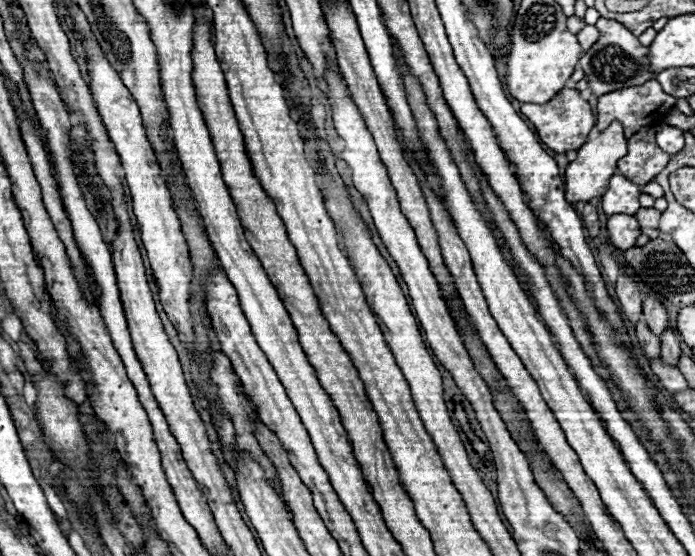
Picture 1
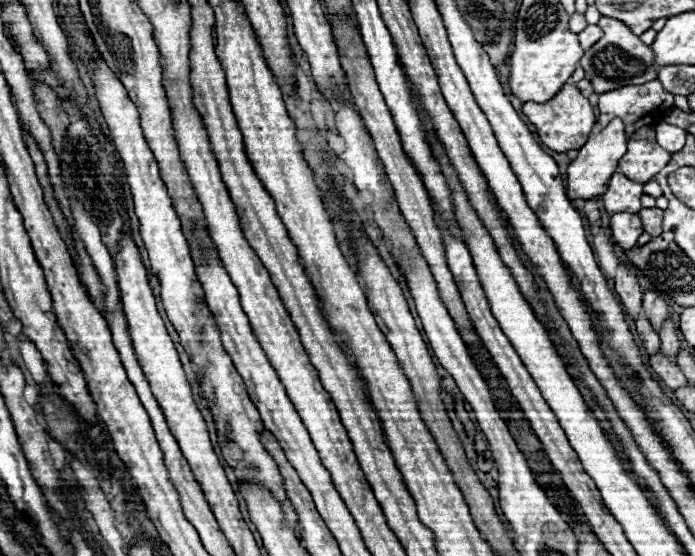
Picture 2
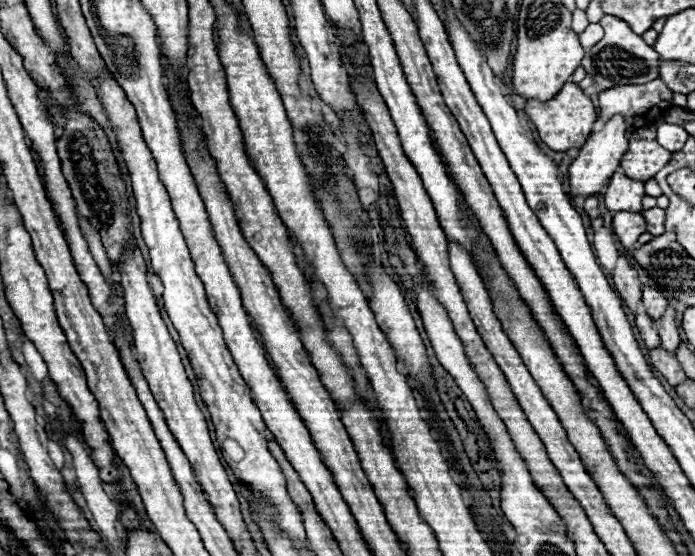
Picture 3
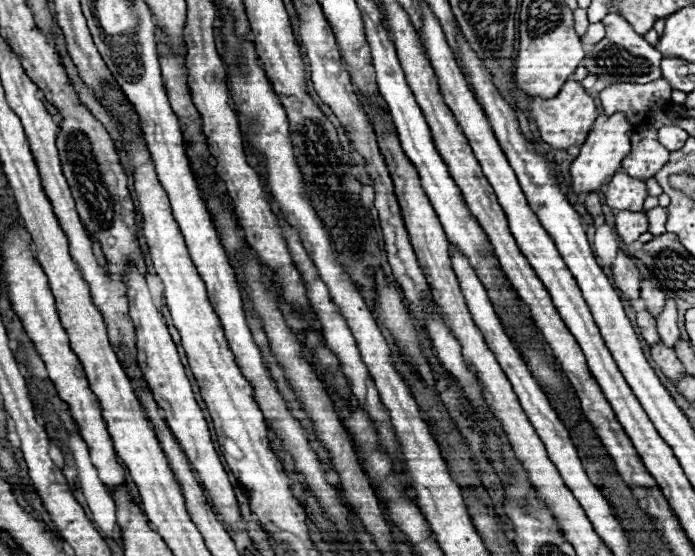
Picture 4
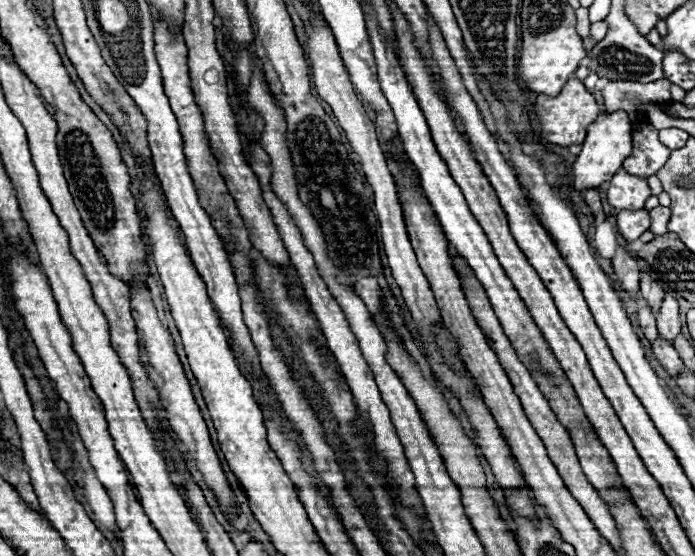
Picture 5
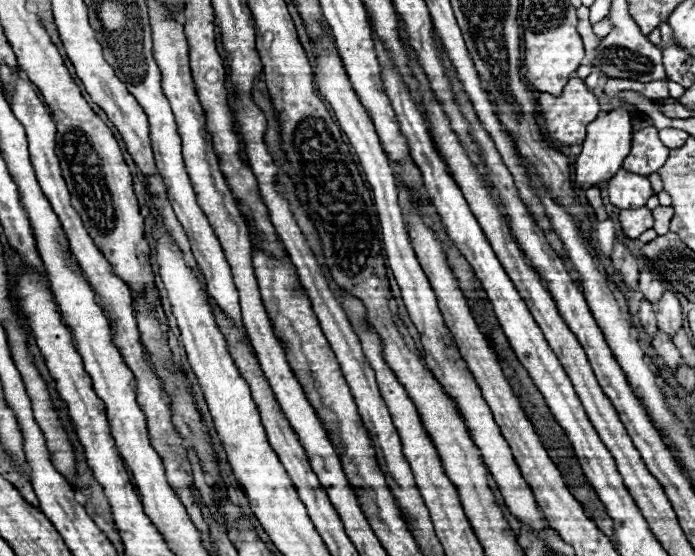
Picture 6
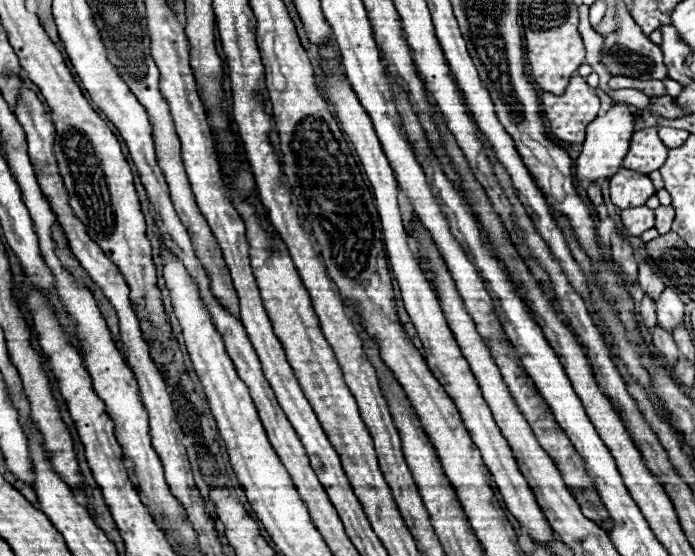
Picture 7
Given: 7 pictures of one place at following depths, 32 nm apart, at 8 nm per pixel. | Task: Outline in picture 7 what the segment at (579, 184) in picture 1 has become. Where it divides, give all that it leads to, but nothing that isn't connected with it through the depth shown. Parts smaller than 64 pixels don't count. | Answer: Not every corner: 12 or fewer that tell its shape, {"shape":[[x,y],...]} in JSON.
{"shape":[[628,104],[586,126],[576,180],[618,172],[634,134]]}

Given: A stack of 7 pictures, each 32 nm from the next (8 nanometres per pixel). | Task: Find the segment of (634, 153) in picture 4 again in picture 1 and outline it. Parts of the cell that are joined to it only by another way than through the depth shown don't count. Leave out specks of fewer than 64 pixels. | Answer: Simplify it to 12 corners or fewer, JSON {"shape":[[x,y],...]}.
{"shape":[[654,128],[628,140],[618,174],[638,186],[652,182],[670,160]]}

